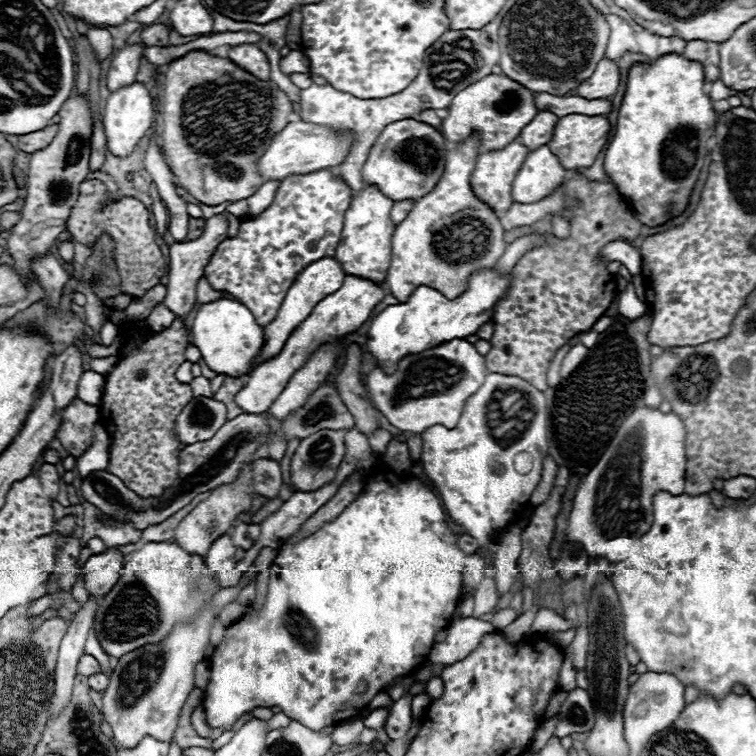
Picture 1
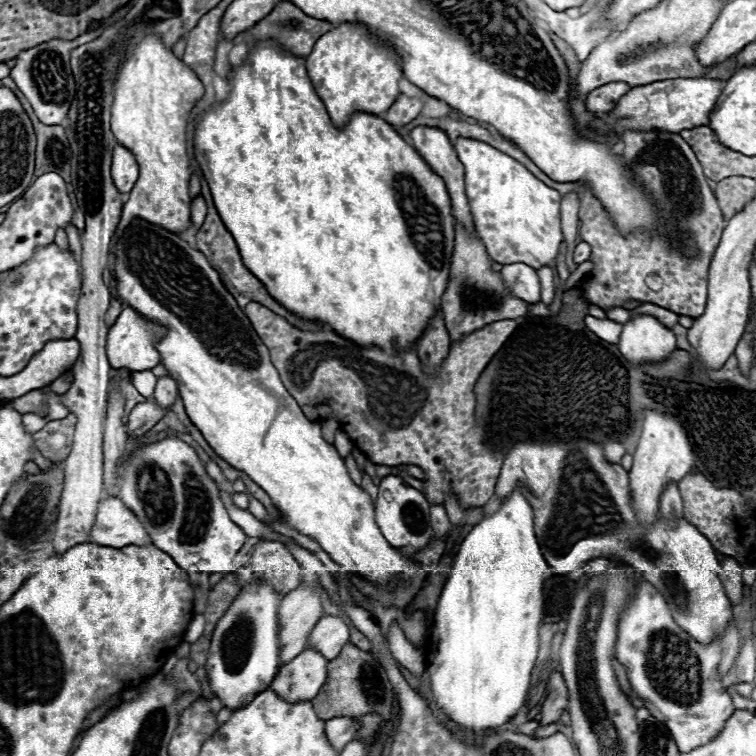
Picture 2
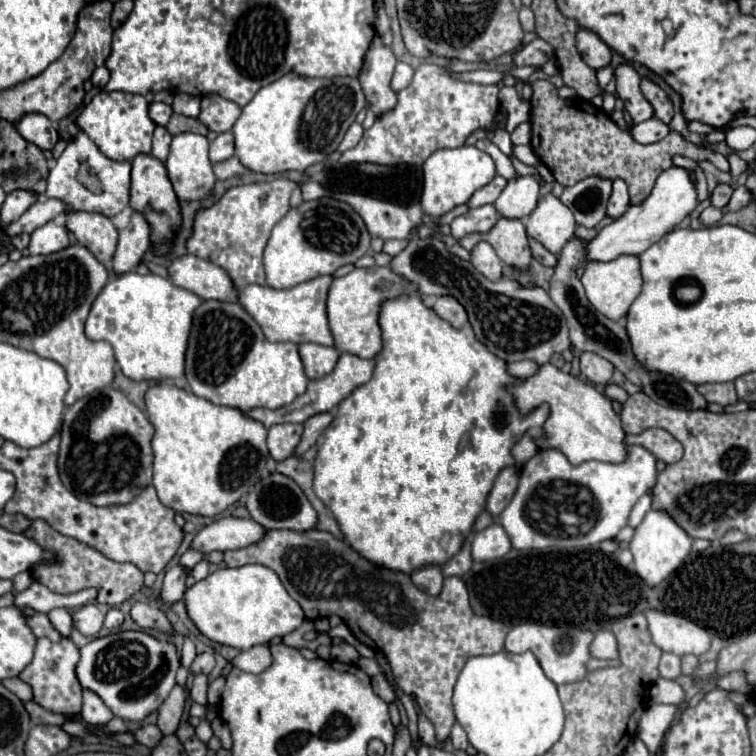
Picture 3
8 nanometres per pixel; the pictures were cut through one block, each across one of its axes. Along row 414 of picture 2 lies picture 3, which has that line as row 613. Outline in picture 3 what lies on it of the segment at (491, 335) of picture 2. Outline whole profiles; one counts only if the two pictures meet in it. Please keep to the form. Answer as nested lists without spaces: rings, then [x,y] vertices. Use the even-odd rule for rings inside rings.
[[[270,530],[262,542],[224,552],[224,562],[230,568],[246,564],[272,568],[284,582],[288,594],[300,602],[308,620],[336,614],[360,642],[384,652],[396,684],[406,694],[416,694],[422,712],[436,728],[438,742],[448,740],[456,724],[452,688],[464,662],[472,656],[500,652],[508,634],[506,624],[472,612],[468,590],[460,578],[446,578],[442,592],[428,596],[412,584],[408,574],[404,584],[404,572],[368,562],[346,540],[338,540],[324,530]]]

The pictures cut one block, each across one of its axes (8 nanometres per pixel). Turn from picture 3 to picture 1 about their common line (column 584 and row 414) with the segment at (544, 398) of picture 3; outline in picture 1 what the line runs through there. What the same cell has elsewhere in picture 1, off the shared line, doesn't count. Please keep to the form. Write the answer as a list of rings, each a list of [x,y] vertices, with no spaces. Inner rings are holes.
[[[456,338],[420,354],[406,356],[400,360],[398,370],[392,376],[386,376],[380,368],[374,368],[368,378],[368,392],[372,404],[392,426],[402,432],[420,434],[426,426],[434,424],[454,428],[462,416],[466,398],[482,386],[486,374],[488,368],[484,356],[478,354],[474,344],[464,338]]]

